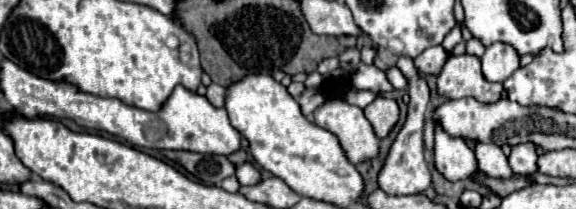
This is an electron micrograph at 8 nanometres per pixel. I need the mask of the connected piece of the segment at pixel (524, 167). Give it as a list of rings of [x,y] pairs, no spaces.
[[[530,142],[528,144],[520,144],[520,146],[514,146],[512,148],[512,154],[508,158],[510,168],[514,170],[514,174],[520,174],[520,176],[526,176],[526,174],[536,172],[536,160],[538,160],[536,146],[530,144]]]

